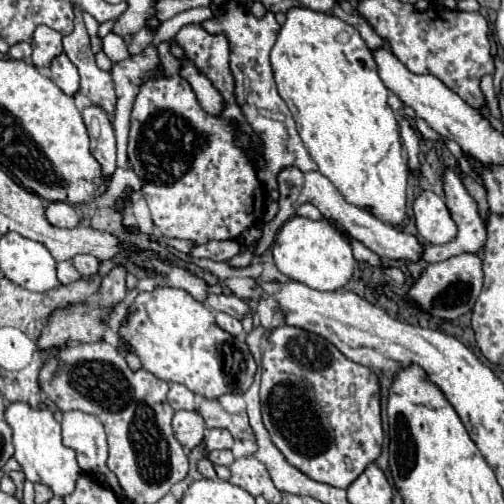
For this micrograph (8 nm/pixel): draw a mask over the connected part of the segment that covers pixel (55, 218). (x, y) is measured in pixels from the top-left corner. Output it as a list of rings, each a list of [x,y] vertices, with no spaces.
[[[50,203],[46,207],[46,217],[48,217],[48,221],[52,225],[56,225],[56,227],[70,227],[70,229],[76,227],[78,221],[80,221],[78,213],[68,203]]]

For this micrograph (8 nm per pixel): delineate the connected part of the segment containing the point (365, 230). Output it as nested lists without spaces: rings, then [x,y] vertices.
[[[284,167],[280,173],[278,173],[278,191],[280,191],[280,211],[278,215],[268,223],[264,225],[264,231],[262,231],[262,239],[256,247],[256,255],[262,255],[274,241],[278,229],[290,219],[294,217],[296,209],[304,203],[312,203],[314,207],[320,209],[320,213],[326,217],[326,219],[334,219],[338,225],[342,225],[344,231],[348,231],[354,239],[358,239],[360,243],[364,243],[368,249],[372,249],[374,253],[378,253],[380,257],[384,259],[406,259],[406,261],[418,261],[420,259],[420,253],[422,253],[422,245],[416,241],[414,235],[410,233],[404,233],[400,231],[398,227],[394,225],[386,225],[382,223],[380,219],[376,219],[372,213],[356,207],[356,205],[350,205],[344,201],[344,197],[338,193],[338,189],[330,183],[330,179],[326,179],[322,173],[318,171],[310,171],[310,173],[304,173],[300,171],[298,167]]]

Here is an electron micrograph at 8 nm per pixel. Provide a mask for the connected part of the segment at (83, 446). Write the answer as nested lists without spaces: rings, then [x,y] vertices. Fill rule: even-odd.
[[[68,411],[62,417],[62,439],[66,447],[72,447],[78,457],[78,465],[86,473],[102,473],[106,481],[116,489],[116,493],[124,499],[124,493],[120,493],[120,485],[116,485],[116,477],[104,469],[108,459],[108,445],[106,445],[106,433],[98,417],[84,413],[84,411]]]

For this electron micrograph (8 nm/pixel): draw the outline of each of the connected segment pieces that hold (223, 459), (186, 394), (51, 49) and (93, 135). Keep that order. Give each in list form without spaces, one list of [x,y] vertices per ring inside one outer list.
[[[210,451],[210,453],[208,453],[208,459],[210,459],[214,465],[230,465],[230,463],[234,461],[232,451]]]
[[[170,383],[170,391],[168,391],[168,403],[172,405],[172,409],[186,409],[186,411],[196,411],[196,405],[194,405],[194,393],[180,385],[180,383]]]
[[[38,25],[32,35],[32,63],[38,69],[46,69],[56,57],[56,53],[62,53],[62,35],[46,25]]]
[[[90,105],[82,111],[84,123],[88,127],[92,155],[100,161],[104,177],[110,177],[116,169],[116,139],[112,129],[112,119],[98,105]]]

